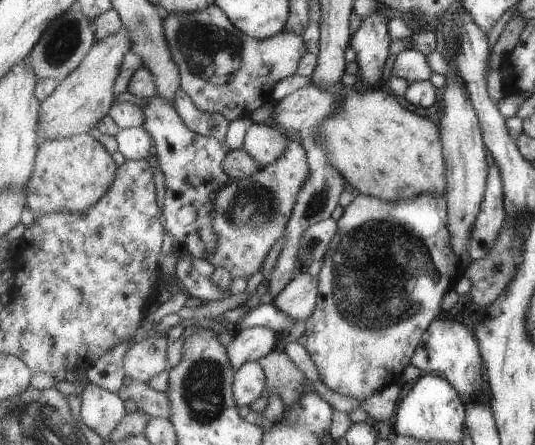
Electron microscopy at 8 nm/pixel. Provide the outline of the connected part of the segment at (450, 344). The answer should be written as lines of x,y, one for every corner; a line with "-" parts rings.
444,313
438,315
438,318
431,323
431,326
428,327
426,333
424,333
423,341
420,342
420,347
416,350
414,357
412,357
412,364
418,367
422,374
441,374
445,378
448,378
450,383
456,387
463,397
463,403
466,407
472,405
472,403
482,403
482,401
488,399
489,381
484,379
485,361
480,342
467,325
448,318
448,314
443,314

